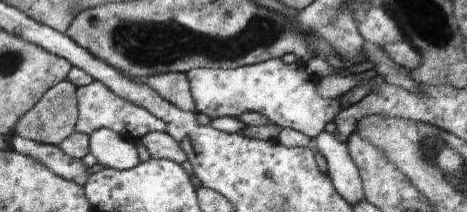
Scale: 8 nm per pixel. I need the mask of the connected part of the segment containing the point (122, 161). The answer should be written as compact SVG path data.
M102 128L90 135L90 153L98 164L118 171L135 168L139 155L134 140Z

